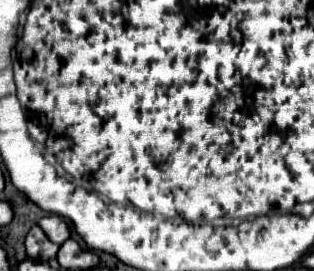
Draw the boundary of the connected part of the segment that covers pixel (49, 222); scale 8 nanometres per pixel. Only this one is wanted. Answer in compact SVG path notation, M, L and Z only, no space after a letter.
M49 215L49 217L43 217L37 221L37 225L43 229L43 233L57 245L61 245L67 237L69 237L69 227L67 223L57 217L57 215Z

